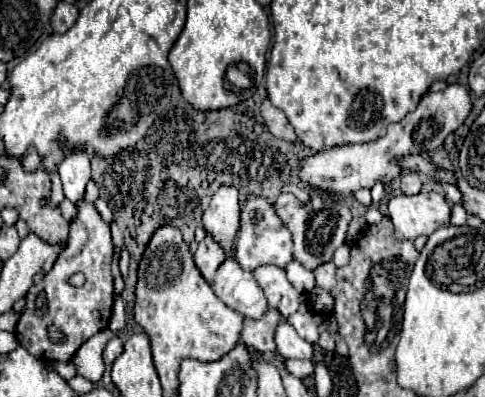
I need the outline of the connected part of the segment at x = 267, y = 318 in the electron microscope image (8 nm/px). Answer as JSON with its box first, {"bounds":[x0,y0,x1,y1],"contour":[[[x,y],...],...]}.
{"bounds":[240,307,282,353],"contour":[[[272,307],[262,315],[262,319],[244,319],[240,341],[258,349],[260,353],[272,353],[276,349],[274,331],[280,321],[282,321],[280,311]]]}

